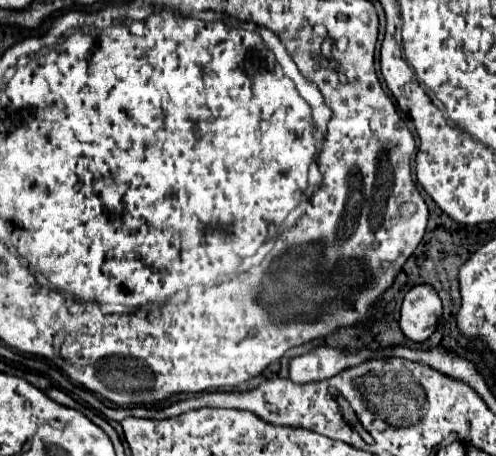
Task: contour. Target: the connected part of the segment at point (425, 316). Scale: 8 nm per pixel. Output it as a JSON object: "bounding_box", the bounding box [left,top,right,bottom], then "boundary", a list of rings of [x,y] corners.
{"bounding_box":[400,285,442,343],"boundary":[[[418,285],[404,297],[400,329],[416,343],[426,341],[442,321],[442,303],[430,285]]]}

